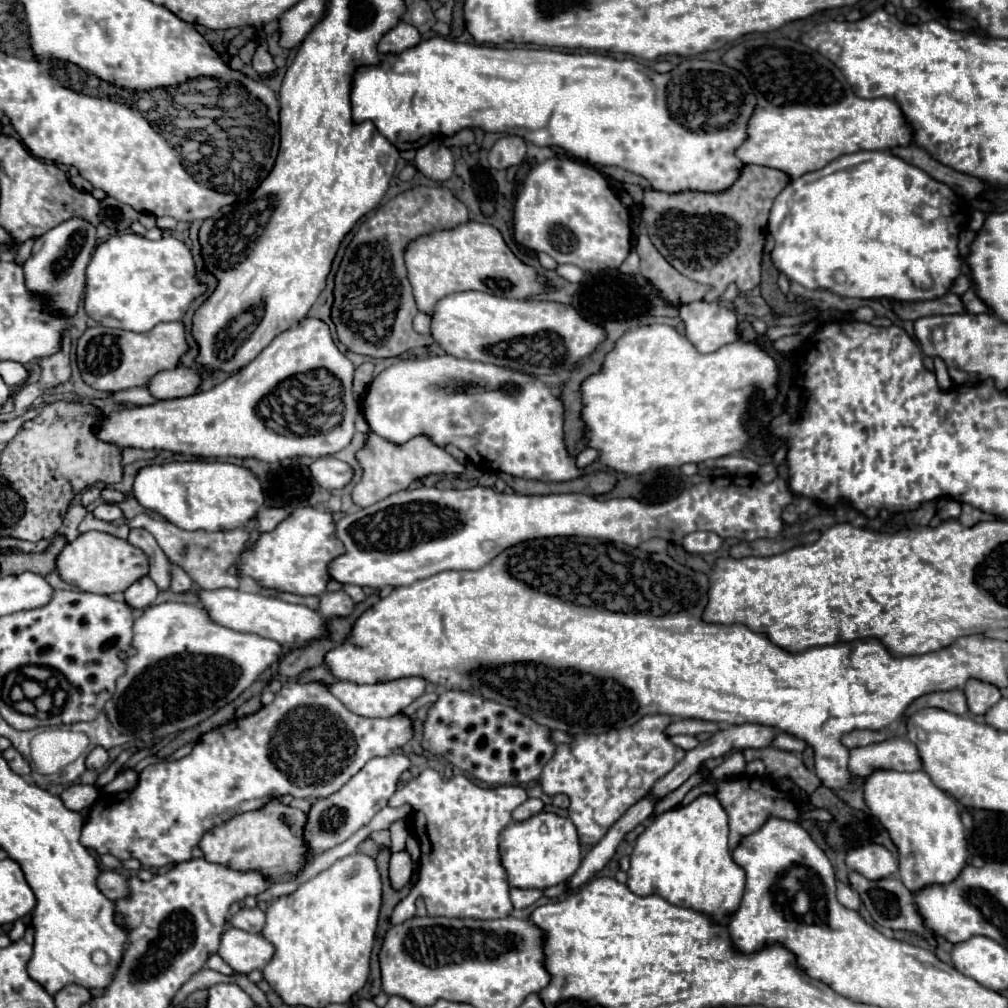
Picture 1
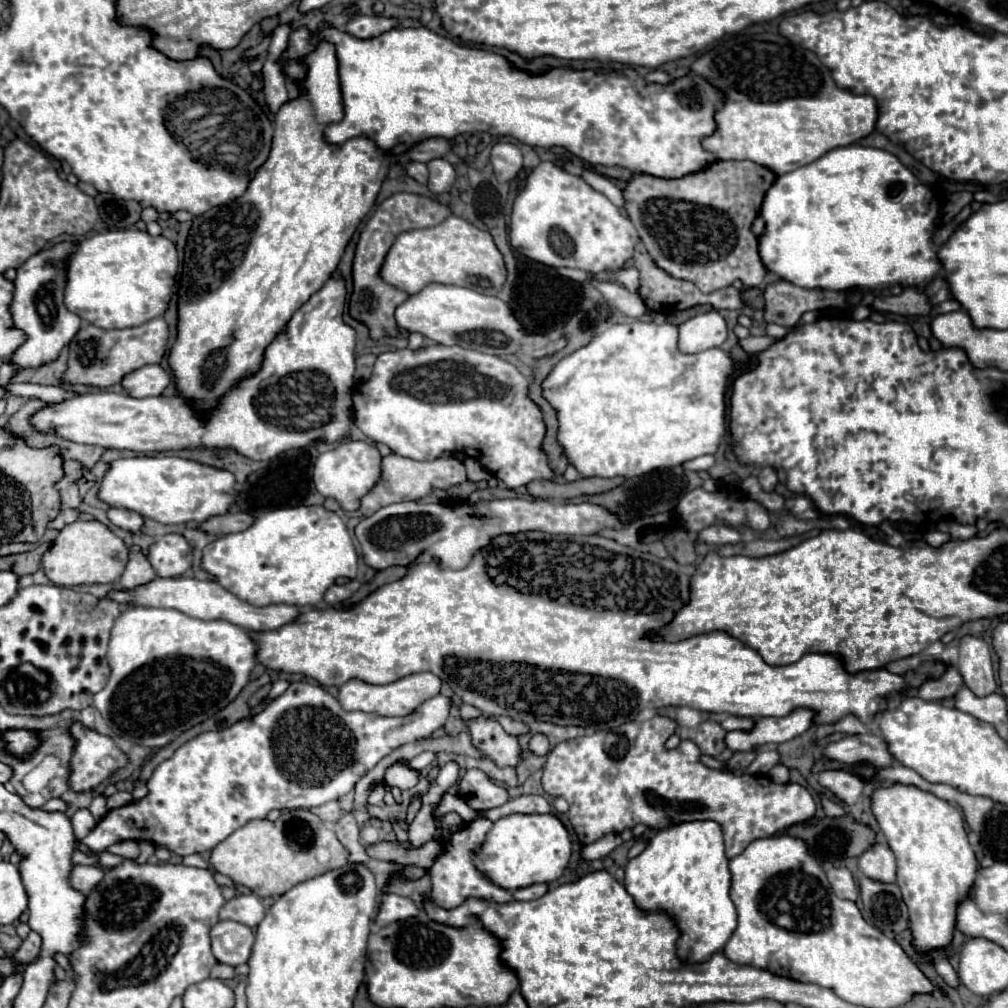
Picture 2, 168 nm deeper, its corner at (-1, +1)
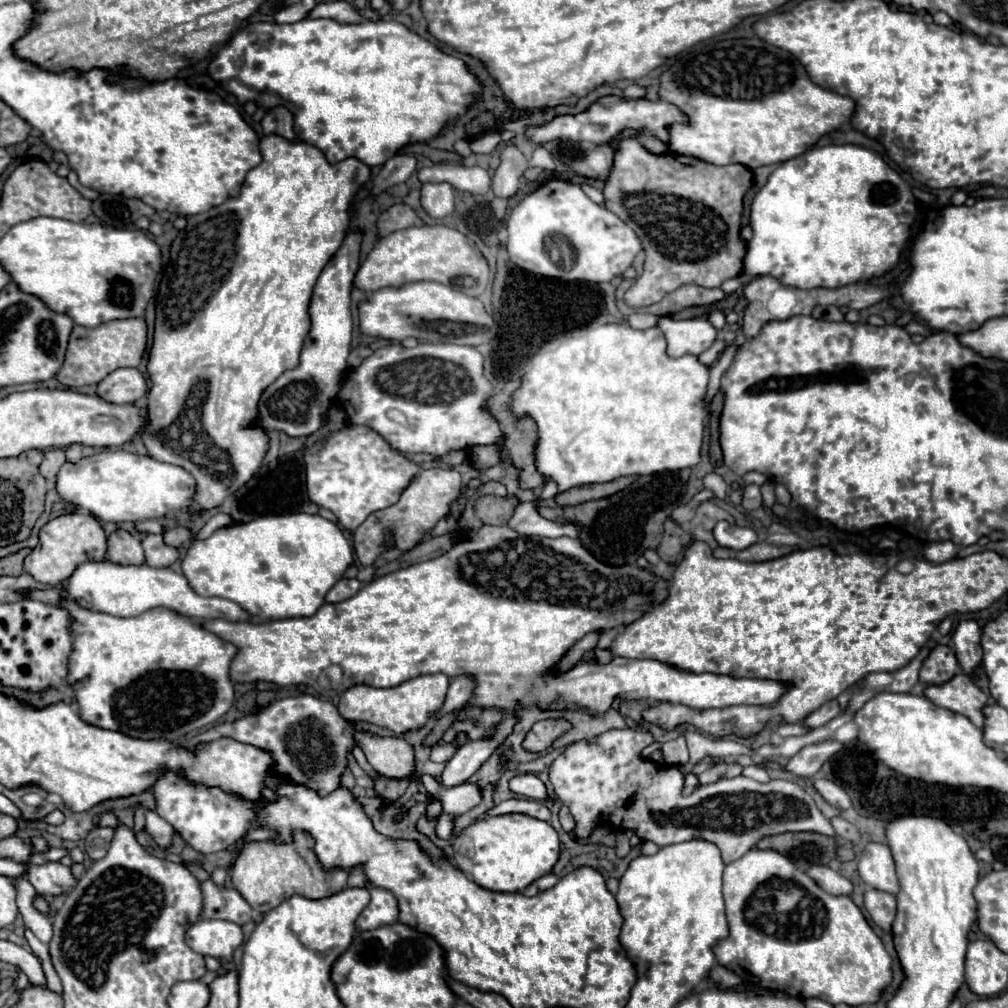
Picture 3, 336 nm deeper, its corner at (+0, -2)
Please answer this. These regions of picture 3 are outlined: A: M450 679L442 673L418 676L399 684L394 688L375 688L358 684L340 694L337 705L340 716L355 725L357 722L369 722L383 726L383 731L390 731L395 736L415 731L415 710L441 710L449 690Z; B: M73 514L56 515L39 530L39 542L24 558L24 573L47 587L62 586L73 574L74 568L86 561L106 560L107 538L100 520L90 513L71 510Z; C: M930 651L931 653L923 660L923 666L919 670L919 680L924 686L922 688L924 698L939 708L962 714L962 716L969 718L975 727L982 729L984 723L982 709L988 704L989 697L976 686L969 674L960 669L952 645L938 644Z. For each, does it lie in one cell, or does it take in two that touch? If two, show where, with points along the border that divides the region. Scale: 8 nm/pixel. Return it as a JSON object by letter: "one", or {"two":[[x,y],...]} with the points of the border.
{"A":"one","B":"one","C":{"two":[[960,670],[942,683],[926,683],[923,685]]}}

